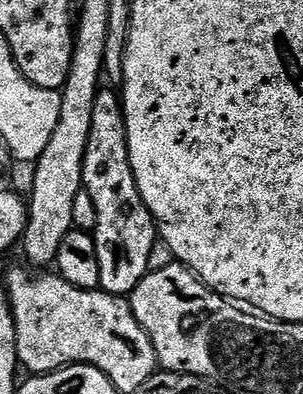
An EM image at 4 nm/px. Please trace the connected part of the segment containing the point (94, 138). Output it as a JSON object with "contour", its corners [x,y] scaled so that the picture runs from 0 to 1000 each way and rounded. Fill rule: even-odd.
{"contour":[[[353,228],[330,231],[327,246],[314,254],[314,287],[307,289],[307,320],[294,330],[294,350],[281,371],[281,411],[274,414],[274,472],[294,492],[294,503],[307,503],[307,523],[320,523],[320,574],[307,591],[314,622],[320,624],[320,675],[333,675],[333,716],[327,731],[343,741],[356,741],[366,751],[429,754],[432,739],[446,734],[475,706],[485,703],[492,683],[502,678],[498,647],[512,640],[512,619],[518,622],[518,581],[512,558],[498,548],[498,538],[479,523],[479,513],[465,503],[465,482],[452,482],[452,462],[439,452],[439,421],[426,411],[426,360],[419,358],[419,312],[413,310],[413,289],[406,287],[406,266],[396,246],[380,244]]]}

